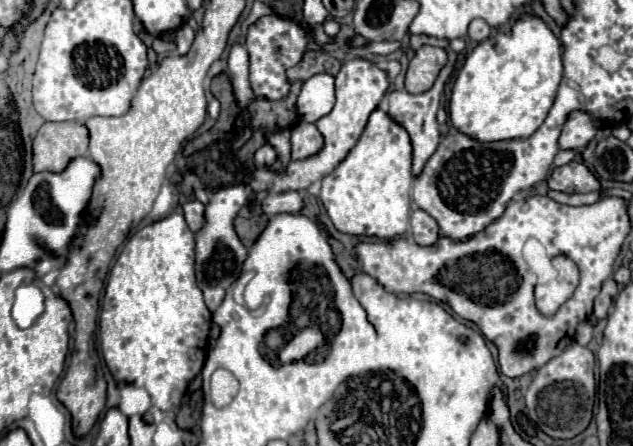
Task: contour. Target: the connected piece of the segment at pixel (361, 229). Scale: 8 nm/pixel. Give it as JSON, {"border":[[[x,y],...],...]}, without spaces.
{"border":[[[378,107],[348,157],[322,179],[320,201],[340,233],[392,239],[408,227],[412,181],[410,137],[402,125]]]}

